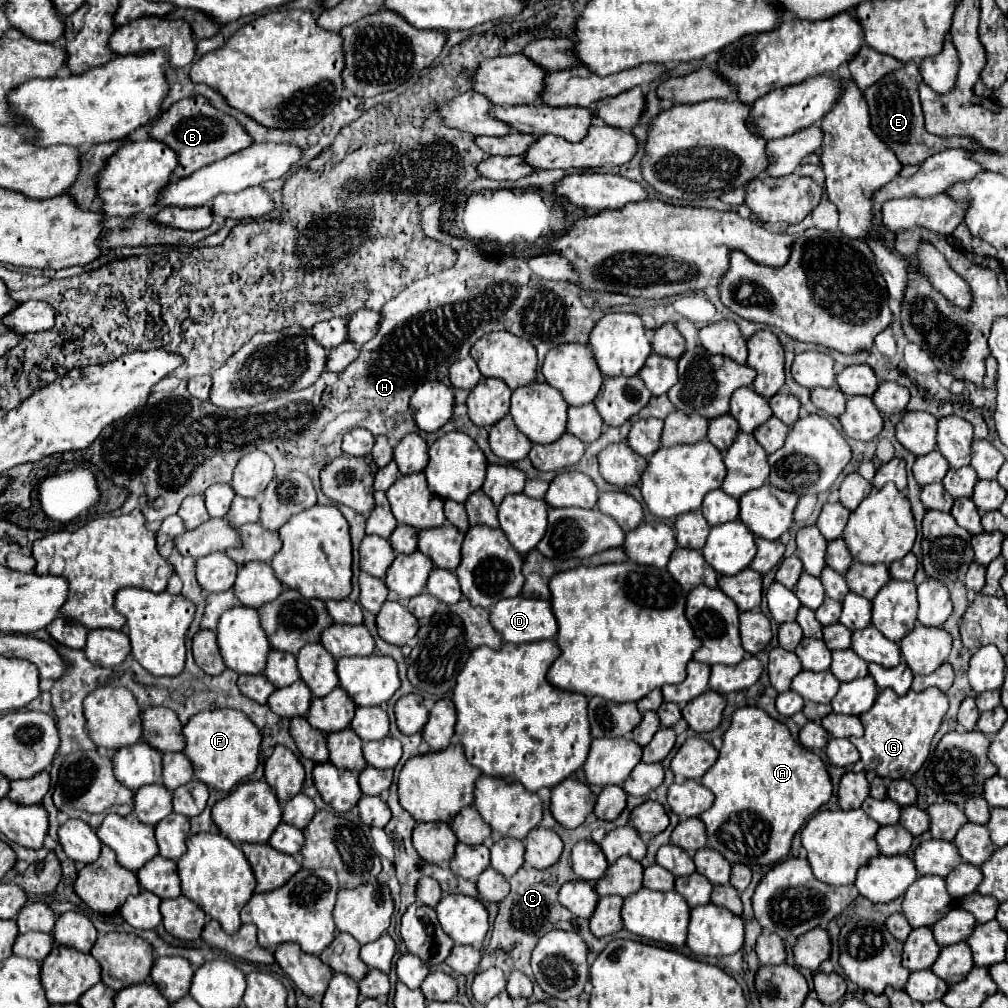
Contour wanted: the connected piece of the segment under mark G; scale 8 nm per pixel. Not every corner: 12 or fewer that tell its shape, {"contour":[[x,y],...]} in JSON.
{"contour":[[937,688],[881,690],[861,714],[867,772],[923,766],[947,708]]}

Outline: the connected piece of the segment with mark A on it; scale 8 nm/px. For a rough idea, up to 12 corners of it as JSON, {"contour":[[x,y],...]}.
{"contour":[[737,708],[701,784],[707,846],[775,864],[829,802],[823,760]]}

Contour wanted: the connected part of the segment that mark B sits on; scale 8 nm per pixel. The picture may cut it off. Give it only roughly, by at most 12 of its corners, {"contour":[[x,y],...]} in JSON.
{"contour":[[201,96],[151,126],[179,166],[173,180],[251,146],[233,116]]}

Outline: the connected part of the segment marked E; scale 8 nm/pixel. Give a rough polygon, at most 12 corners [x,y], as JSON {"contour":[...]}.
{"contour":[[917,70],[869,86],[871,128],[901,164],[979,146],[923,128]]}

